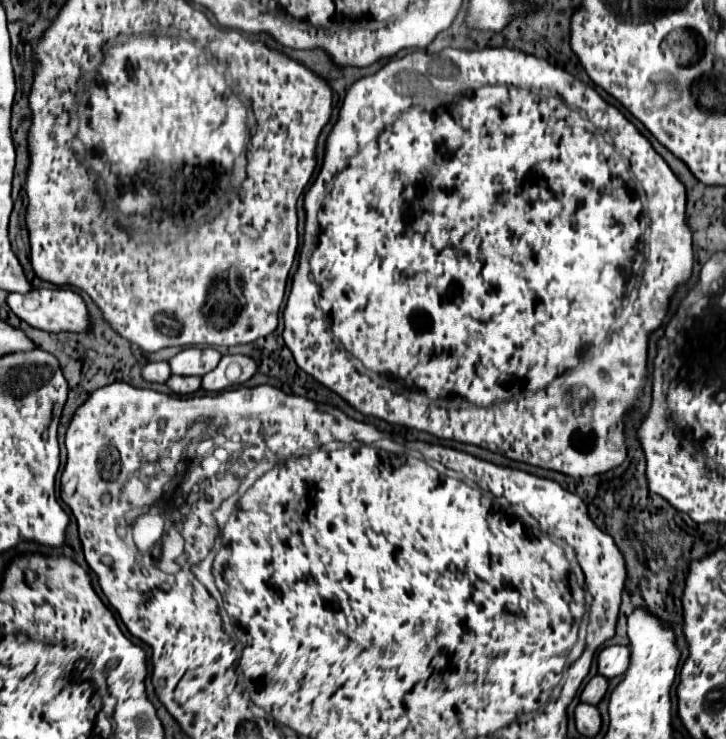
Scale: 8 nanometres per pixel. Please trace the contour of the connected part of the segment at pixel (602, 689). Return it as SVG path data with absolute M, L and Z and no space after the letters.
M593 676L591 680L589 680L589 684L585 686L585 690L581 692L581 702L587 702L587 704L593 704L593 706L597 706L601 700L603 700L603 696L607 694L607 680L603 678L603 676Z

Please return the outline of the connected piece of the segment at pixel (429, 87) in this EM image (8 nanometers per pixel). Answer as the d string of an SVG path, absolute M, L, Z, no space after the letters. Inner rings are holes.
M447 48L447 50L443 50L443 52L441 52L441 54L439 54L439 60L437 60L437 58L431 58L431 60L429 60L429 54L425 54L425 52L419 52L419 50L417 50L417 52L411 52L411 54L407 54L407 56L403 56L403 58L399 58L399 60L397 60L397 58L393 58L393 60L389 60L389 62L387 62L387 64L385 64L385 66L383 66L383 68L381 68L381 70L379 70L379 72L377 72L377 74L371 74L371 76L363 76L363 78L361 78L361 80L357 80L357 82L355 82L355 84L353 84L353 86L351 86L351 88L349 88L349 90L347 90L347 96L345 96L345 102L343 102L343 106L341 106L341 110L339 110L339 118L337 118L337 122L335 122L335 126L333 126L333 130L331 130L331 134L329 134L329 136L327 136L327 142L326 142L326 147L325 147L325 154L324 154L324 160L323 160L323 165L322 165L322 168L321 168L321 169L320 169L320 171L319 171L319 174L318 174L318 176L317 176L317 180L315 180L315 182L313 182L313 185L312 185L312 186L311 186L311 188L310 188L310 189L309 189L309 191L308 191L308 192L306 192L306 193L305 193L305 197L304 197L304 210L305 210L305 212L306 212L306 220L305 220L305 230L311 230L311 232L307 232L307 234L305 234L305 238L307 238L307 240L305 240L305 242L307 242L307 244L309 244L309 242L313 242L313 240L315 240L315 236L317 236L317 233L319 233L319 244L317 244L317 250L313 250L313 254L311 254L311 256L309 256L309 258L308 258L308 257L307 257L307 255L306 255L306 254L305 254L305 250L301 250L301 254L300 254L300 258L299 258L299 266L297 266L297 272L295 272L295 274L294 274L294 276L293 276L293 282L292 282L292 289L291 289L291 294L289 294L289 302L287 302L287 306L285 306L285 310L283 310L283 322L285 322L285 330L283 330L283 340L285 340L285 346L287 346L287 348L289 348L289 350L291 350L291 354L293 354L293 358L295 358L295 362L297 362L297 366L299 366L299 368L301 368L301 370L305 370L305 372L307 372L307 374L309 374L309 376L313 376L313 378L315 378L315 380L317 380L317 382L321 382L321 384L323 384L323 386L327 386L327 388L329 388L329 390L333 390L333 392L335 392L335 394L339 394L339 396L341 396L341 398L343 398L343 400L345 400L345 402L347 402L347 404L349 404L349 406L353 406L353 408L355 408L355 410L359 410L359 412L361 412L361 414L369 414L369 416L377 416L377 418L381 418L381 420L385 420L385 422L389 422L389 424L399 424L399 426L405 426L405 428L415 428L415 430L423 430L423 432L429 432L429 434L433 434L433 436L437 436L437 438L445 438L445 440L457 440L457 442L463 442L463 444L475 444L475 446L481 446L481 448L487 448L487 450L491 450L491 452L499 452L499 454L505 454L505 456L509 456L509 458L513 458L513 460L519 460L519 462L527 462L527 464L533 464L533 466L541 466L541 468L549 468L549 470L555 470L555 472L561 472L561 474L567 474L567 476L597 476L597 474L605 474L605 472L609 472L609 470L613 470L613 468L617 468L617 466L619 466L619 464L623 464L623 460L625 460L625 458L627 458L627 438L625 438L625 424L623 424L623 420L625 420L625 414L627 414L627 412L629 412L629 410L633 410L633 406L635 406L635 402L637 402L637 398L639 398L639 394L641 394L641 392L643 392L643 386L645 386L645 378L647 378L647 340L649 340L649 334L651 334L651 332L655 332L655 330L657 330L657 328L659 328L659 326L661 326L661 324L663 324L663 318L665 318L665 316L667 316L667 310L669 310L669 304L671 304L671 298L673 298L673 294L675 294L675 292L677 292L677 288L679 288L679 286L681 286L681 284L685 284L685 282L687 282L687 280L689 280L689 278L691 278L691 270L693 270L693 246L691 246L691 230L689 230L689 228L687 228L687 214L685 214L685 188L683 188L683 184L681 184L681 182L679 182L679 178L677 178L677 176L675 176L675 174L673 174L673 172L671 172L671 168L669 168L669 166L667 166L667 162L665 162L665 160L663 160L663 158L661 158L661 156L659 156L659 154L657 154L657 152L655 152L655 150L653 150L653 146L651 146L651 142L649 142L649 140L647 140L647 138L645 138L645 136L643 136L643 134L641 134L641 132L639 132L639 130L637 130L637 128L635 128L635 126L633 126L633 124L631 124L631 122L629 122L629 120L627 120L627 118L625 118L625 116L623 116L623 114L621 114L621 112L619 112L619 110L617 110L617 108L615 108L615 106L611 106L611 104L607 104L607 102L605 102L605 100L603 100L603 98L601 98L601 96L599 96L599 94L597 94L597 92L595 92L595 90L593 90L593 88L591 88L591 86L587 86L587 84L583 84L583 82L581 82L581 80L577 80L577 78L573 78L573 76L571 76L571 74L569 74L569 72L565 72L565 70L561 70L561 68L557 68L557 66L551 66L551 64L549 64L549 62L547 62L547 60L543 60L543 58L537 58L537 56L531 56L531 54L525 54L525 52L521 52L521 50L509 50L509 48L483 48L483 50L451 50L451 48ZM441 60L447 60L447 76L445 76L445 72L441 72L441 64L443 64L443 62L441 62ZM332 180L333 180L333 188L331 188L331 192L329 192L329 194L327 194L327 193L326 193L326 186L327 186L327 185L328 185L328 183L330 183L330 181L332 181ZM635 180L637 180L637 182L639 182L639 184L641 184L641 188L643 188L643 192L645 192L645 202L643 202L643 200L641 200L641 196L639 196L639 194L637 194L637 190L635 190L635 186L633 186L633 184L635 184ZM637 272L641 272L641 288L639 288L639 298L637 298L637 300L635 300L635 310L633 310L633 314L631 314L631 316L629 316L629 320L627 320L627 324L625 324L625 326L623 326L623 328L619 328L619 330L617 330L617 332L613 332L613 334L611 334L611 336L609 336L609 352L607 352L607 350L605 350L605 356L609 356L609 360L607 360L607 358L605 358L605 360L601 360L601 362L603 362L603 364L601 364L601 362L597 362L597 360L595 360L595 358L591 358L591 370L589 370L589 372L597 372L597 378L587 378L587 380L579 380L579 378L577 378L577 382L575 382L575 384L577 384L577 386L575 386L575 392L573 392L573 390L567 390L567 388L563 388L563 386L561 386L561 380L559 380L559 382L557 382L557 384L555 384L555 386L557 386L557 390L553 390L553 388L547 388L547 384L549 384L549 386L551 386L551 384L553 384L553 382L555 382L555 380L557 380L557 378L559 378L559 376L563 376L563 374L565 374L565 372L571 372L571 368L575 368L575 366L577 366L577 364L579 364L579 362L581 362L581 360L579 360L579 356L581 356L581 354L583 354L583 352L585 352L585 348L587 348L587 346L591 346L591 348L589 348L589 356L599 356L599 352L601 352L601 346L603 346L603 344L599 344L599 342L601 342L601 340L603 340L603 334L609 334L609 324L613 324L613 314L615 314L615 310L617 310L617 308L619 308L619 306L621 306L621 304L623 304L623 296L627 296L627 293L628 293L628 290L627 290L627 287L626 287L626 282L627 282L627 278L629 278L629 276L631 276L631 274L637 274ZM353 356L355 356L355 358L357 358L357 360L359 360L359 362L361 362L361 364L363 364L363 366L365 366L365 368L367 368L367 370L369 370L369 372L373 372L373 374L377 374L377 378L375 378L375 380L373 380L373 378L371 378L371 376L365 376L365 374L363 374L363 372L359 372L359 370L357 370L357 368L353 368Z

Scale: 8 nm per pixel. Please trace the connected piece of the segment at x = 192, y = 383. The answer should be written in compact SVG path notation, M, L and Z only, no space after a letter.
M171 376L167 380L167 386L175 392L175 394L193 394L201 388L201 378L199 376Z

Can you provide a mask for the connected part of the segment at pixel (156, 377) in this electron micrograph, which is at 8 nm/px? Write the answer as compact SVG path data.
M149 362L143 366L143 378L147 382L165 382L171 376L169 362Z

